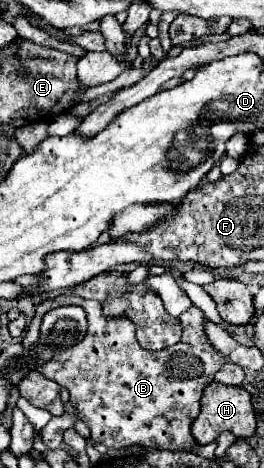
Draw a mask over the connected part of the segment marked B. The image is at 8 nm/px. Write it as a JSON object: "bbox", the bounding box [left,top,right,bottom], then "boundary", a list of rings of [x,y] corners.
{"bbox":[22,295,226,451],"boundary":[[[58,295],[36,307],[36,315],[22,345],[28,347],[38,339],[38,321],[42,321],[48,307],[68,303],[84,307],[88,315],[88,335],[82,343],[44,363],[40,373],[70,391],[76,415],[90,427],[90,439],[114,449],[142,445],[168,451],[190,451],[196,445],[196,441],[192,441],[190,425],[200,413],[202,391],[226,363],[224,357],[220,357],[216,349],[208,349],[208,341],[204,341],[204,313],[198,307],[186,311],[188,323],[184,333],[192,333],[194,345],[180,341],[162,351],[146,351],[136,341],[132,321],[126,317],[108,319],[103,315],[102,303],[97,300],[78,301],[72,295]]]}

